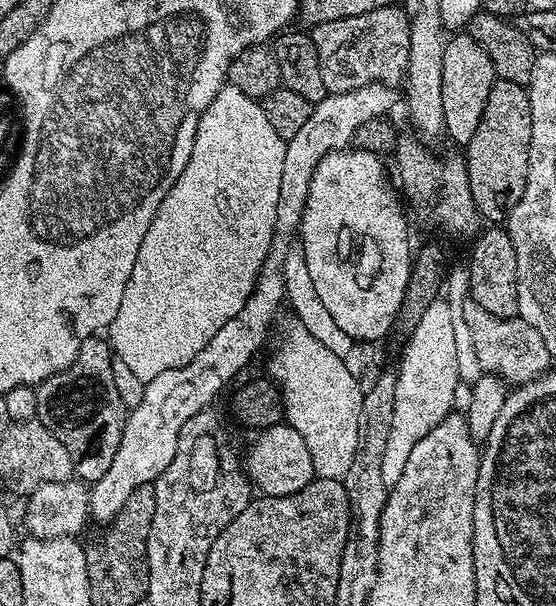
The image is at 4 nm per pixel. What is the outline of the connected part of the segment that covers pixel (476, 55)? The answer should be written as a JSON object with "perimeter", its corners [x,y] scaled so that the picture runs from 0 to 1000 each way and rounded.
{"perimeter":[[[826,53],[802,64],[799,106],[795,107],[793,163],[799,180],[802,226],[840,243],[865,205],[865,185],[872,185],[872,165],[879,165],[879,145],[887,145],[892,122],[872,79],[840,53]]]}

